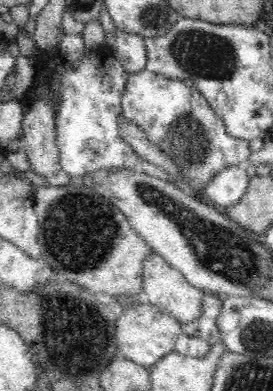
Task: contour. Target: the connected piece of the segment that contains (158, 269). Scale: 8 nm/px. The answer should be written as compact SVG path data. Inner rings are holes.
M153 253L145 263L143 292L148 297L149 304L156 305L160 311L172 314L184 326L200 320L200 315L204 313L204 297L207 293L190 284L180 271L171 267L159 254Z

